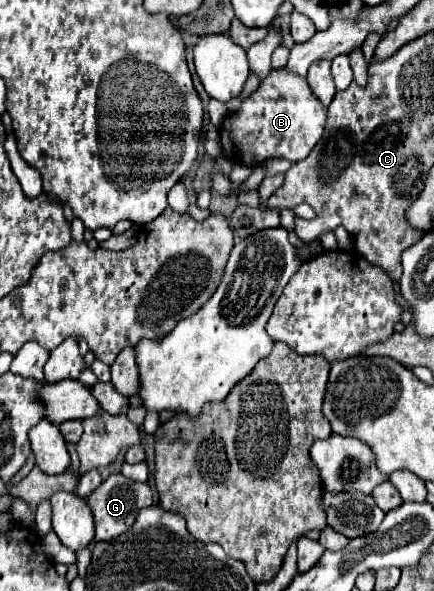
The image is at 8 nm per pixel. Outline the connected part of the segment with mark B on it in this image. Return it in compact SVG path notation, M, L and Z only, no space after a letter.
M285 68L271 70L271 74L261 80L259 88L243 100L239 110L225 116L219 130L221 152L227 160L247 166L259 166L271 158L297 162L309 156L319 142L325 120L327 108L313 96L305 78L285 72Z

